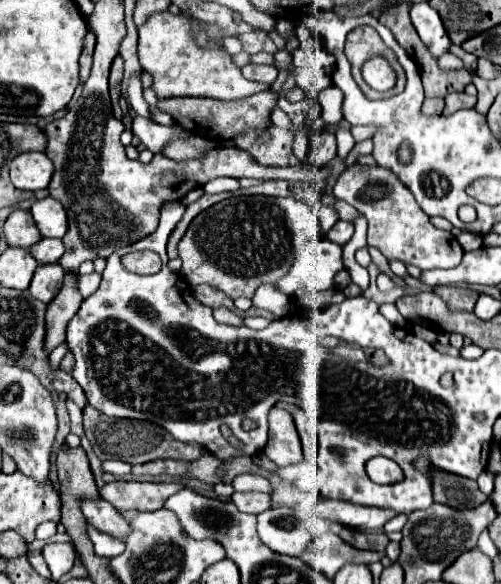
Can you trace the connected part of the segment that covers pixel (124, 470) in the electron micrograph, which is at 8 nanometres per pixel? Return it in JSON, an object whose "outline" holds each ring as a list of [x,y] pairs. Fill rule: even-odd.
{"outline":[[[106,460],[102,462],[102,472],[110,472],[110,474],[116,474],[116,476],[124,476],[124,474],[130,474],[130,464],[126,462],[120,462],[120,460]]]}

